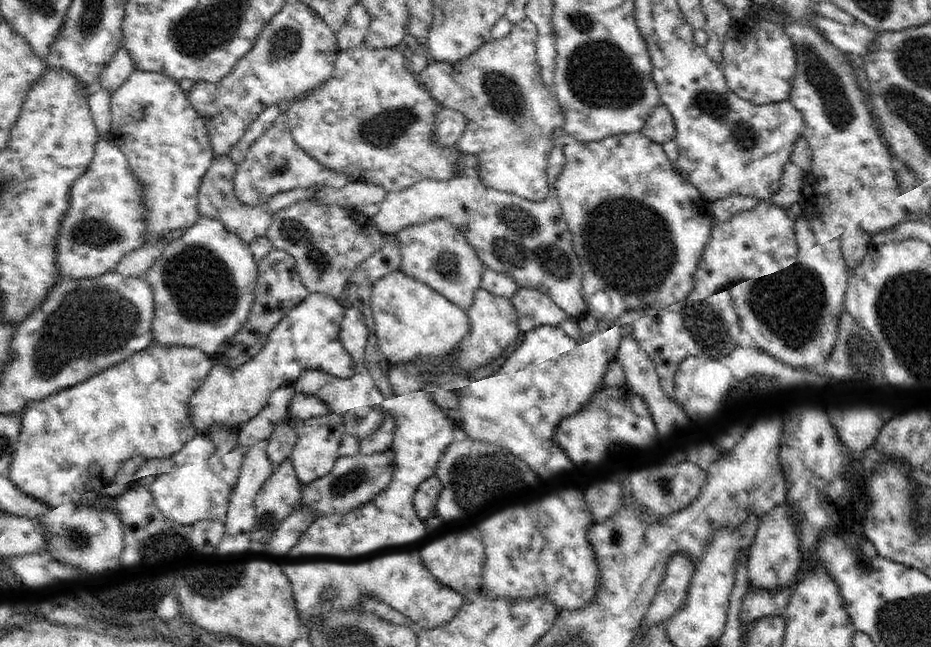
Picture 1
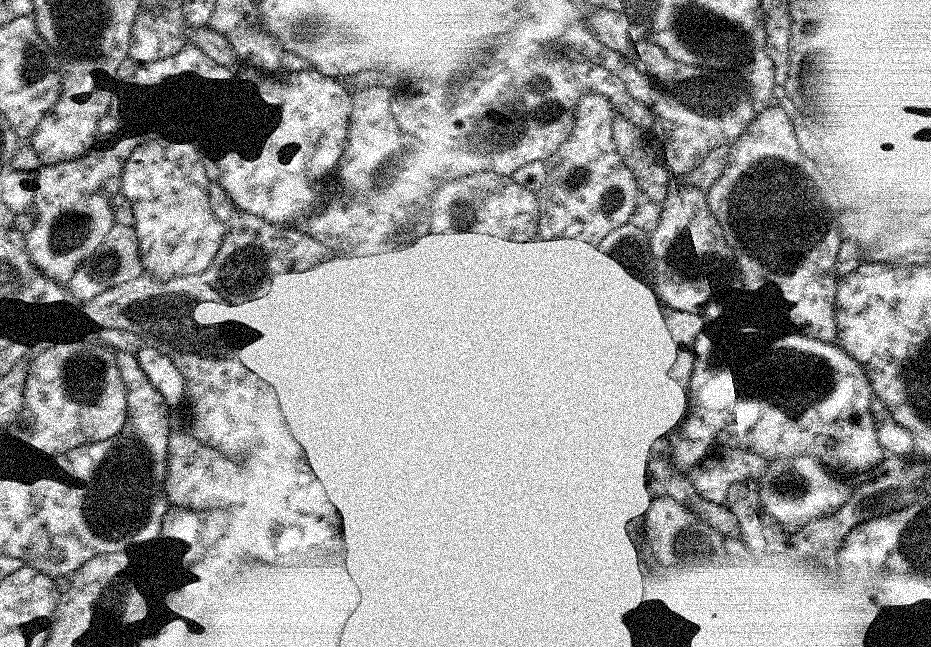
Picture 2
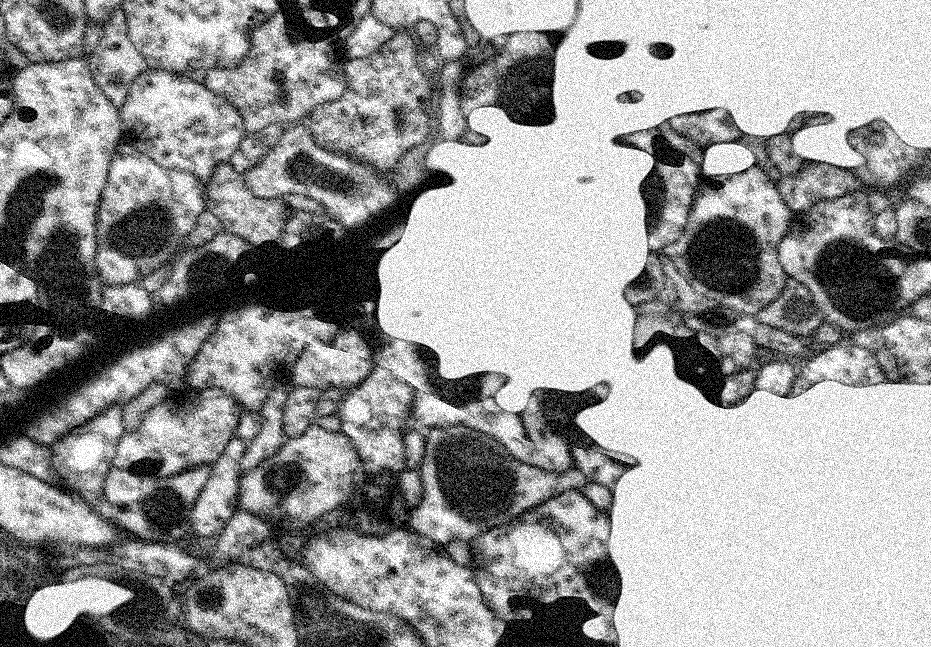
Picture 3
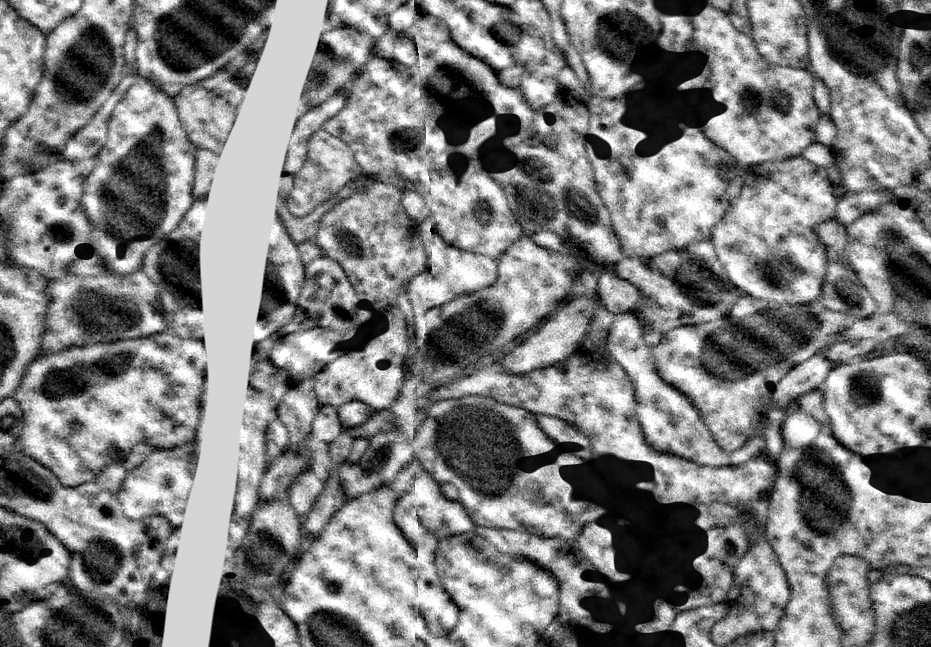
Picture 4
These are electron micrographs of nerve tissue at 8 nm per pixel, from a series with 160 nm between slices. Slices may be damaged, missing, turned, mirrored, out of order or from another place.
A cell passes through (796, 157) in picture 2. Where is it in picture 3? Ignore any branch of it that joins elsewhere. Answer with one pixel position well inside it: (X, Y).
(182, 126)

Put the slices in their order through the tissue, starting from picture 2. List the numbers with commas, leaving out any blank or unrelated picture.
2, 4, 1, 3

